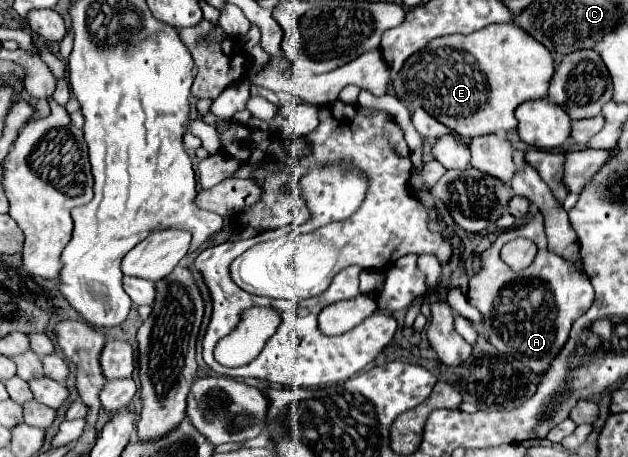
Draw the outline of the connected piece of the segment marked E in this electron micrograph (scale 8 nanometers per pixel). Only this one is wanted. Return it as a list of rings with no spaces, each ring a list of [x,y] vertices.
[[[494,23],[470,35],[444,35],[432,39],[424,49],[414,53],[398,73],[392,75],[392,85],[400,101],[414,103],[414,99],[418,99],[418,107],[428,111],[434,119],[450,127],[454,133],[462,137],[478,137],[488,135],[486,131],[500,133],[514,129],[518,125],[514,109],[528,99],[546,97],[546,87],[552,75],[554,61],[550,51],[542,43],[538,43],[518,25]]]

